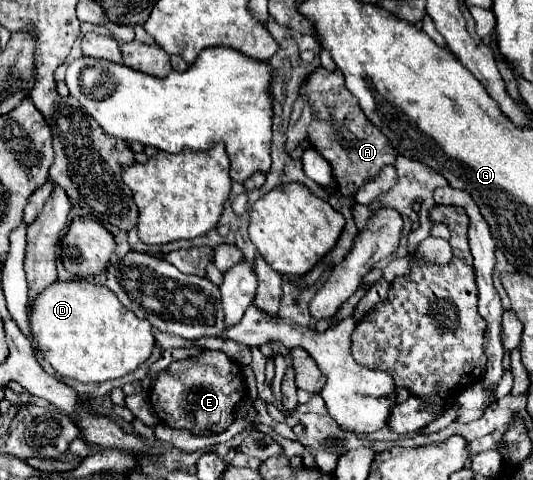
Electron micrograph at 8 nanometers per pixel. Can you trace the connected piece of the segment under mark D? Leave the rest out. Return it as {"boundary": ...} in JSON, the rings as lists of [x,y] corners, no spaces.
{"boundary":[[[55,281],[35,299],[33,305],[27,307],[27,311],[33,337],[53,369],[81,383],[103,383],[133,373],[151,357],[155,347],[151,323],[147,323],[147,319],[139,319],[135,313],[123,307],[115,293],[111,293],[105,285],[93,285],[89,281]]]}

